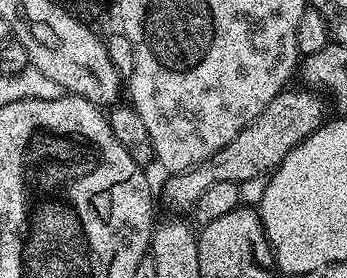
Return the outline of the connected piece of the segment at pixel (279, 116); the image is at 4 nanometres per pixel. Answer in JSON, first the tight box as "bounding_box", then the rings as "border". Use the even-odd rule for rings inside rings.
{"bounding_box":[163,90,325,213],"border":[[[291,90],[280,92],[248,128],[242,128],[237,138],[217,150],[217,154],[213,154],[196,168],[186,168],[183,172],[168,175],[168,180],[163,184],[163,200],[175,211],[172,213],[190,213],[197,198],[201,198],[201,194],[205,194],[205,190],[209,190],[213,182],[231,180],[234,184],[242,185],[243,180],[251,180],[262,172],[267,174],[278,168],[279,163],[289,154],[289,150],[309,138],[309,134],[313,134],[325,122],[325,116],[319,113],[318,102],[314,100],[316,97],[311,96],[294,96]]]}

